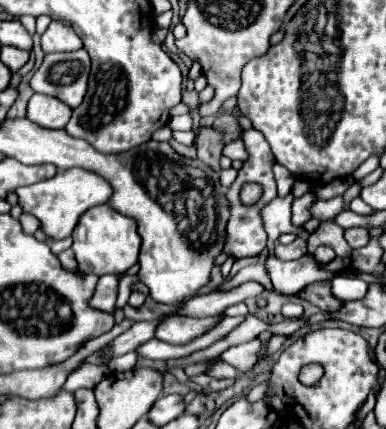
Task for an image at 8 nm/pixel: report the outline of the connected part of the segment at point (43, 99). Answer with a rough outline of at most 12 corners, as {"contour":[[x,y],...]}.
{"contour":[[34,94],[28,118],[42,128],[64,128],[72,108]]}

